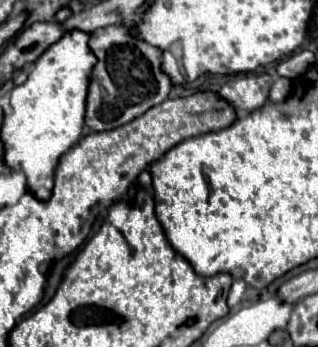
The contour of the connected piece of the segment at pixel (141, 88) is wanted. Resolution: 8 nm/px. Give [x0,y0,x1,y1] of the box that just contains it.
[86,22,170,132]

